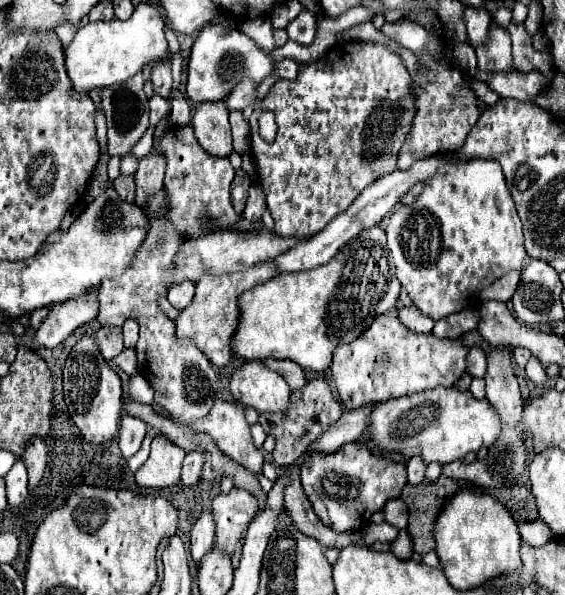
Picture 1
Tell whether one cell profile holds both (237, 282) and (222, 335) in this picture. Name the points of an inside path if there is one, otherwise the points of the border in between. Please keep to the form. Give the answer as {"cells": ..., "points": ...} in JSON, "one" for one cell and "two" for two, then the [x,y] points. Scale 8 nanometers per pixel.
{"cells":"one","points":[[232,308]]}

